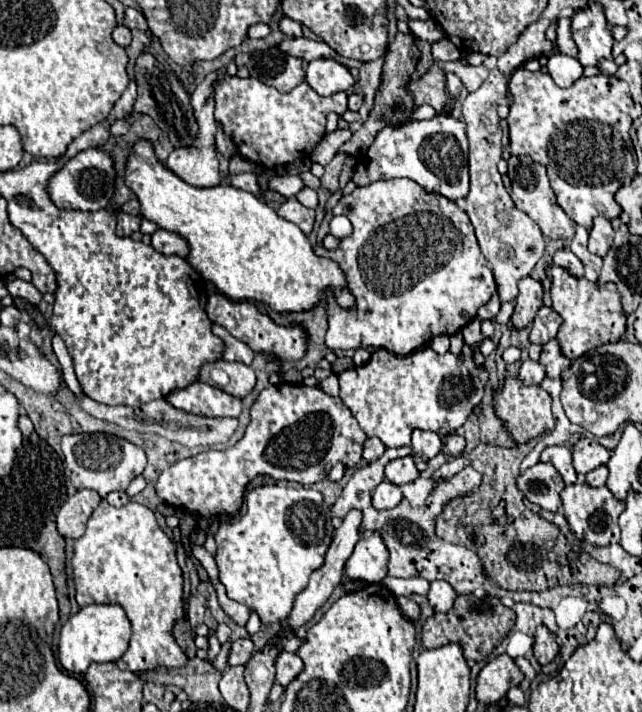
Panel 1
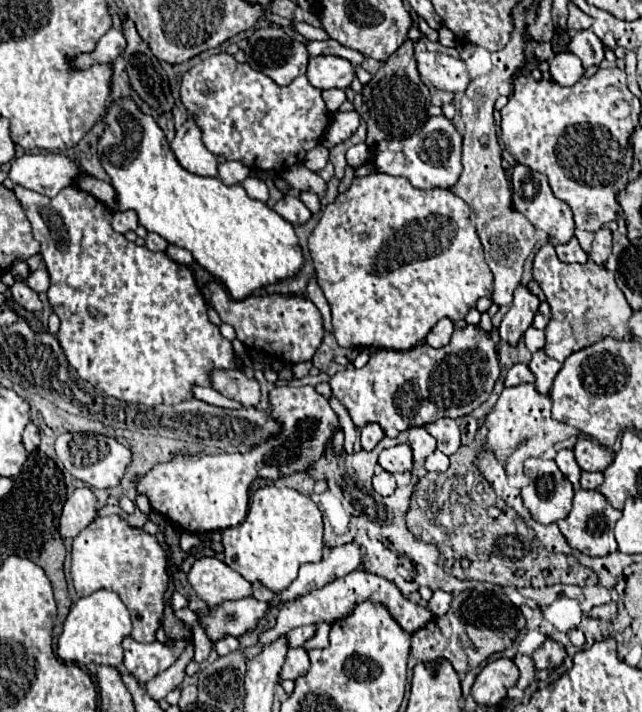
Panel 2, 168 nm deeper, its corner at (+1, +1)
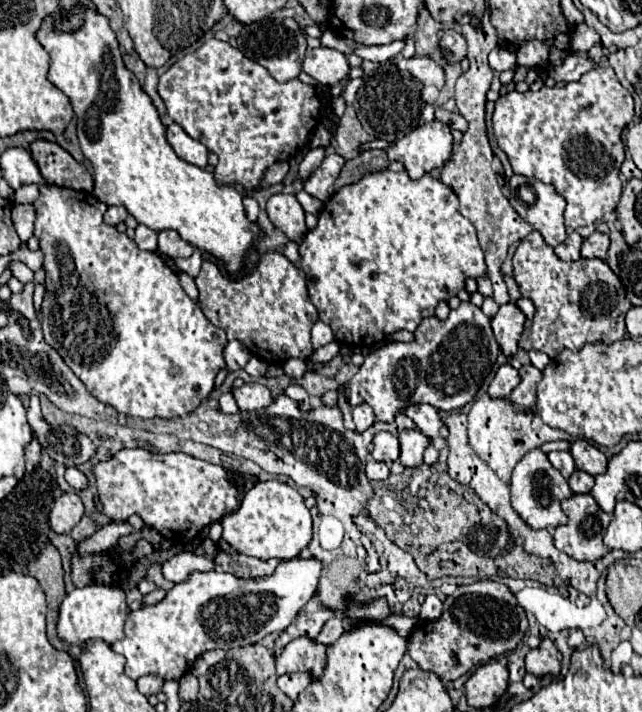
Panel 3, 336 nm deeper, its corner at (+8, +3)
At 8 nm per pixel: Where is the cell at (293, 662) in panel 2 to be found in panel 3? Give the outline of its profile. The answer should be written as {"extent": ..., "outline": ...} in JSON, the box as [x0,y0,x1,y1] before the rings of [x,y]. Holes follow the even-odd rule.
{"extent":[276,638,326,676],"outline":[[[308,638],[292,640],[276,658],[278,676],[290,674],[290,672],[304,672],[304,670],[318,676],[320,670],[324,668],[324,648],[326,646],[314,644]]]}

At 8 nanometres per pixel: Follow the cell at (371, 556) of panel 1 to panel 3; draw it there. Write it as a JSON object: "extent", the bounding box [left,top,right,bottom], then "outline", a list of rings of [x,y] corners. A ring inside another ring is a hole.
{"extent":[110,556,320,680],"outline":[[[300,556],[280,562],[272,576],[260,580],[240,580],[214,570],[194,572],[184,584],[176,584],[156,606],[130,612],[124,624],[124,638],[110,648],[126,658],[126,674],[132,680],[144,674],[160,674],[164,680],[180,678],[206,650],[232,650],[254,644],[266,634],[286,630],[300,608],[316,594],[320,574],[320,560]]]}

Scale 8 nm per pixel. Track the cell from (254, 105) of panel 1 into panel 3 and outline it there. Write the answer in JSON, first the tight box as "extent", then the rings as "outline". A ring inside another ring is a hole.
{"extent":[158,38,320,190],"outline":[[[216,38],[208,40],[198,50],[186,54],[170,66],[160,76],[158,92],[166,104],[168,116],[180,124],[190,138],[202,142],[218,156],[214,170],[216,180],[220,180],[220,184],[232,184],[238,190],[256,188],[264,172],[272,164],[288,160],[296,150],[300,150],[320,122],[320,100],[314,86],[308,86],[298,78],[280,84],[264,66],[248,60],[238,48],[232,48],[228,42],[220,42]]]}

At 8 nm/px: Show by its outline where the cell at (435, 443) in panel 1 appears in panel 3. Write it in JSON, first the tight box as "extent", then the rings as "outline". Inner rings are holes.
{"extent":[398,430,430,468],"outline":[[[402,430],[400,436],[400,458],[398,462],[406,468],[422,466],[422,454],[430,440],[420,430]]]}

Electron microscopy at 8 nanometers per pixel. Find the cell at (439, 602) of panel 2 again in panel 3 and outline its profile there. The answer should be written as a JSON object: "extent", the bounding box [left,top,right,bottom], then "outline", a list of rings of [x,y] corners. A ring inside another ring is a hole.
{"extent":[420,594,442,620],"outline":[[[428,594],[424,604],[422,604],[420,620],[438,620],[440,614],[442,614],[442,600],[434,594]]]}

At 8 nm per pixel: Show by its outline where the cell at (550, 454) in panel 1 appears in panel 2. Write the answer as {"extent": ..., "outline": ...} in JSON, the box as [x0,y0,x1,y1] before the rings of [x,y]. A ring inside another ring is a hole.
{"extent":[555,450,581,488],"outline":[[[561,450],[557,452],[555,456],[555,462],[559,466],[559,470],[573,482],[573,486],[577,488],[579,486],[579,474],[581,474],[581,468],[573,456],[573,450]]]}

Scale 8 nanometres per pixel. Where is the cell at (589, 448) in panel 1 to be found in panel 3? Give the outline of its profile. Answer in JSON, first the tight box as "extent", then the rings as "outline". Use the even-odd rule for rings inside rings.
{"extent":[570,440,606,476],"outline":[[[574,440],[570,444],[570,454],[574,456],[576,468],[588,472],[590,476],[598,476],[606,470],[606,456],[604,452],[600,452],[594,444],[590,444],[588,440]]]}

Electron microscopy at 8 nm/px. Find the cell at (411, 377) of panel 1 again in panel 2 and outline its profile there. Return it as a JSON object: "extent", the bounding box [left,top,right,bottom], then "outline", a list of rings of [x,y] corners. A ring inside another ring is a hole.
{"extent":[329,324,499,438],"outline":[[[467,324],[455,330],[451,342],[443,348],[419,344],[405,352],[377,350],[363,368],[351,366],[337,372],[329,384],[357,428],[377,422],[385,436],[395,438],[407,428],[425,426],[441,416],[461,418],[471,414],[489,398],[499,372],[499,356],[491,334],[481,326]]]}

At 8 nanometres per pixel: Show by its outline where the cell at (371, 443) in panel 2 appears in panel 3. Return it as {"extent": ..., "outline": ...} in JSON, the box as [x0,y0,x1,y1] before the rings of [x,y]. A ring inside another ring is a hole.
{"extent":[354,404,374,432],"outline":[[[360,404],[360,408],[354,408],[354,424],[356,432],[366,432],[374,424],[374,412],[368,408],[368,404]]]}

